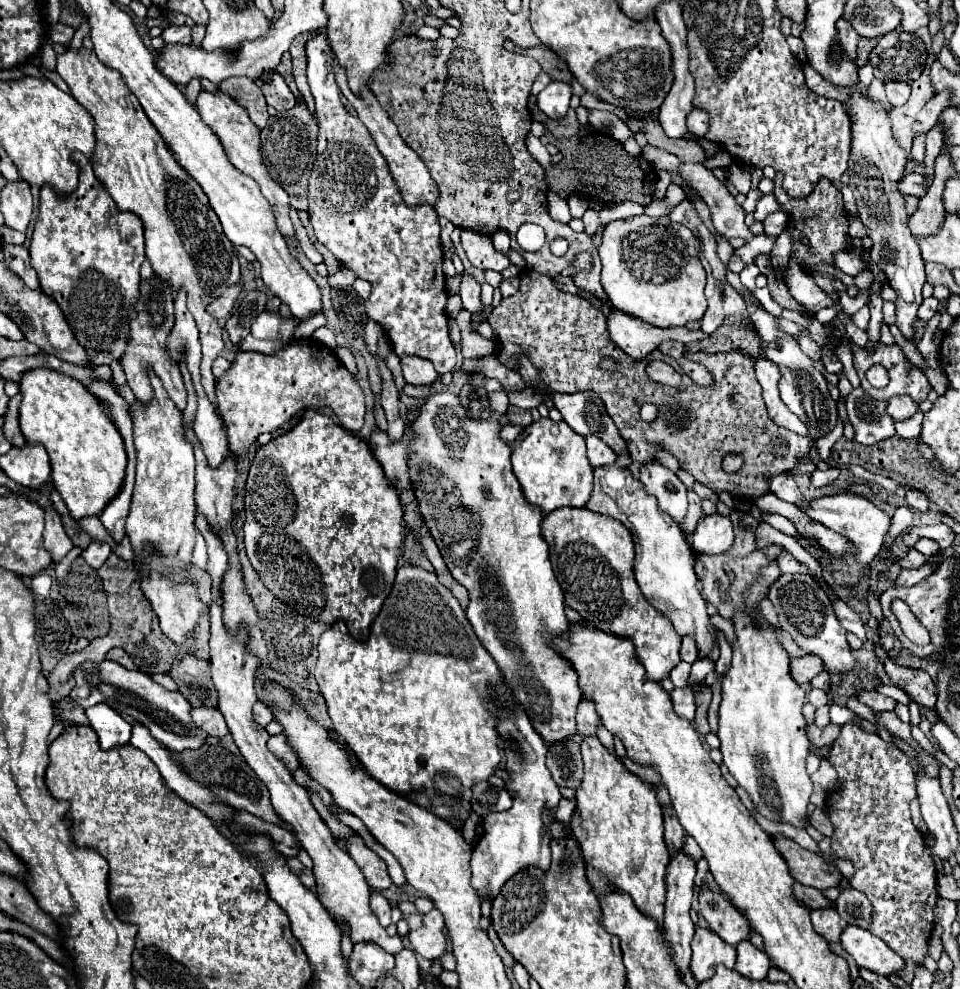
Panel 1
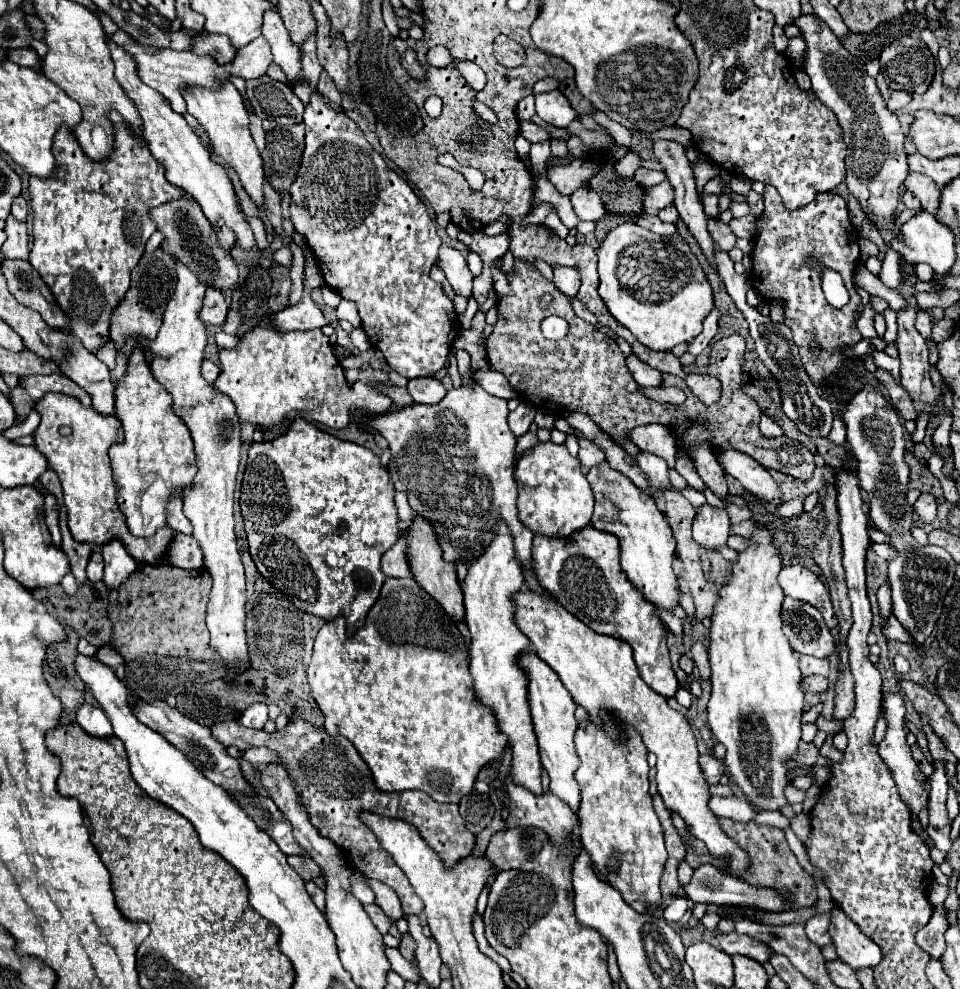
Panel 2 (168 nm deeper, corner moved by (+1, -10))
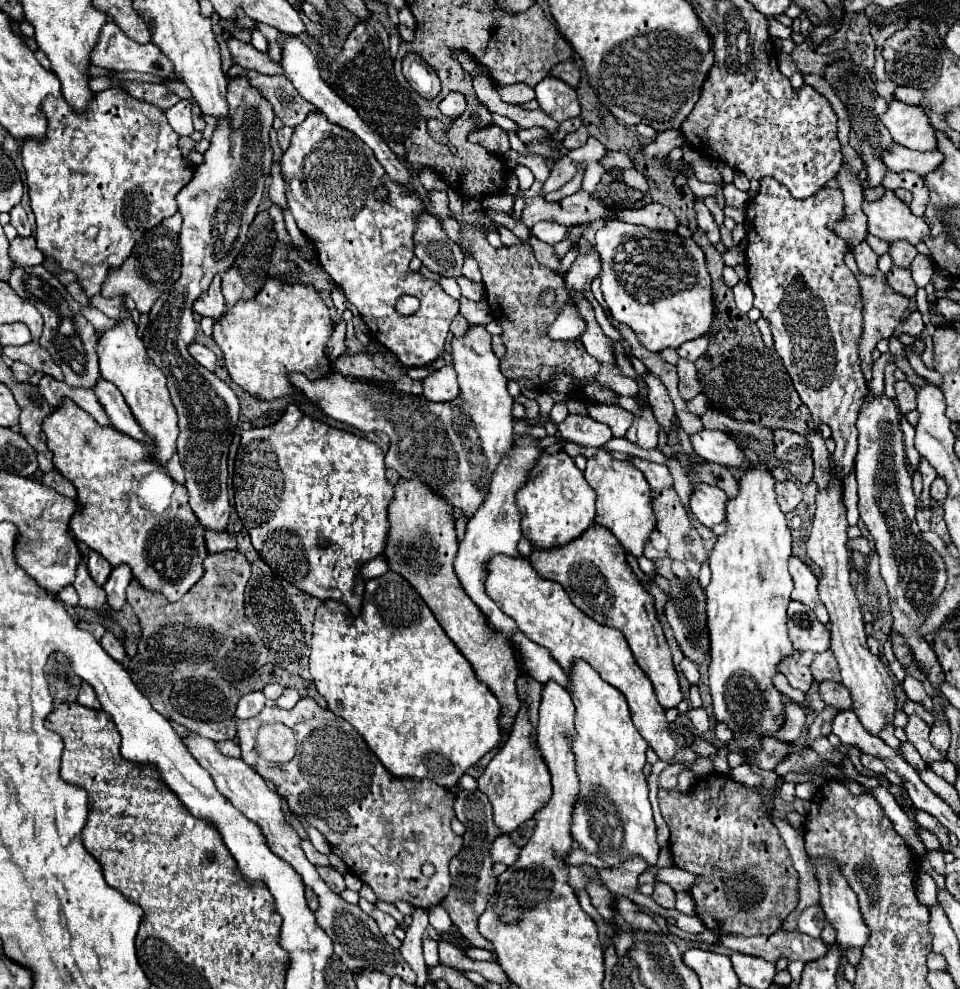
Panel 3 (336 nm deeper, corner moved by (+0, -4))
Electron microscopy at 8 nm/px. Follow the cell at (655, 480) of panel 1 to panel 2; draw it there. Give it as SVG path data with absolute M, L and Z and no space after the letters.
M639 452L637 454L637 464L639 468L649 476L649 484L665 490L669 486L669 478L667 478L667 464L663 458L651 454L651 452Z

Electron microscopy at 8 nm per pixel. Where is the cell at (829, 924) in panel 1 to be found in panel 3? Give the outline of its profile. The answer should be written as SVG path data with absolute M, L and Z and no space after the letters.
M820 906L806 908L804 914L800 914L800 918L798 918L798 930L802 934L812 936L812 938L820 938L820 932L822 932L824 924L826 924L826 920L824 920L824 914L822 914Z

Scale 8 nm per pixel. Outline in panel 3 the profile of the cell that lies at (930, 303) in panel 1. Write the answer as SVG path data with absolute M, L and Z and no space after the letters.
M916 310L916 312L912 312L912 314L904 320L902 332L910 334L910 336L918 336L922 330L924 330L924 320L922 320L922 314Z

